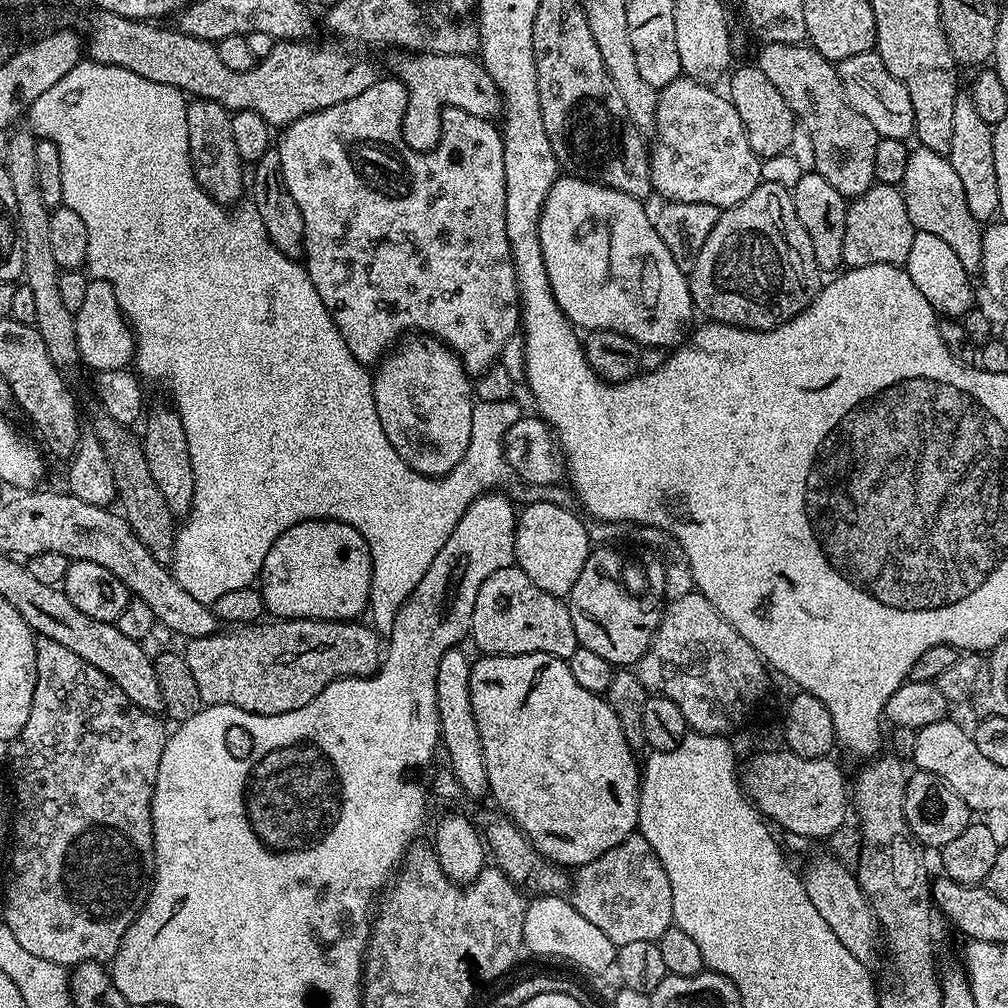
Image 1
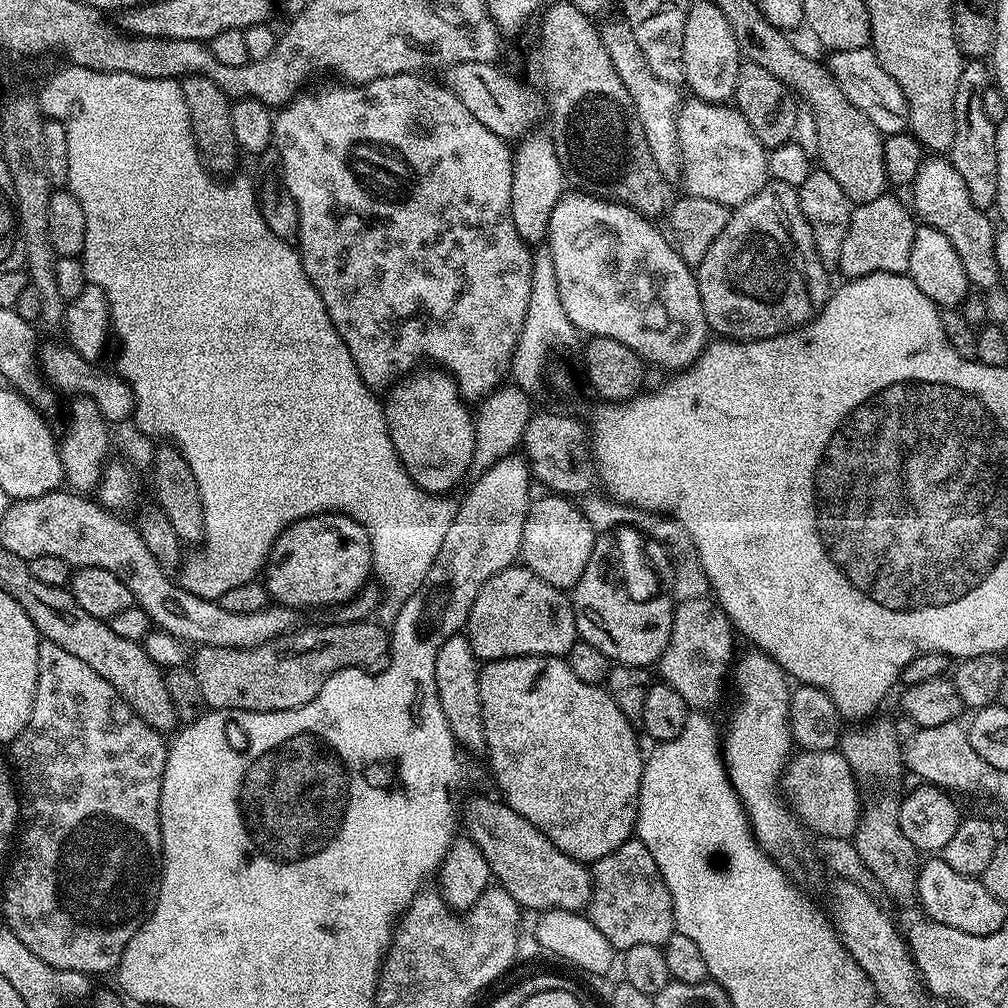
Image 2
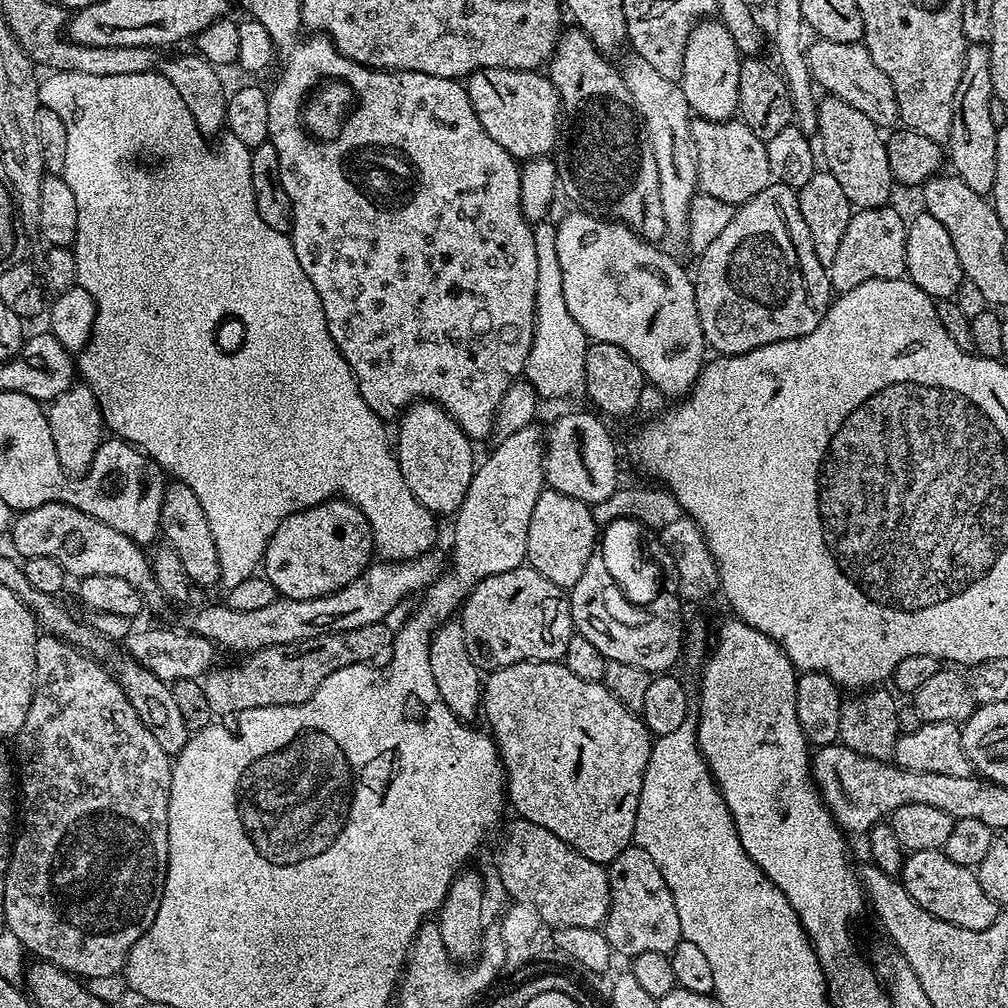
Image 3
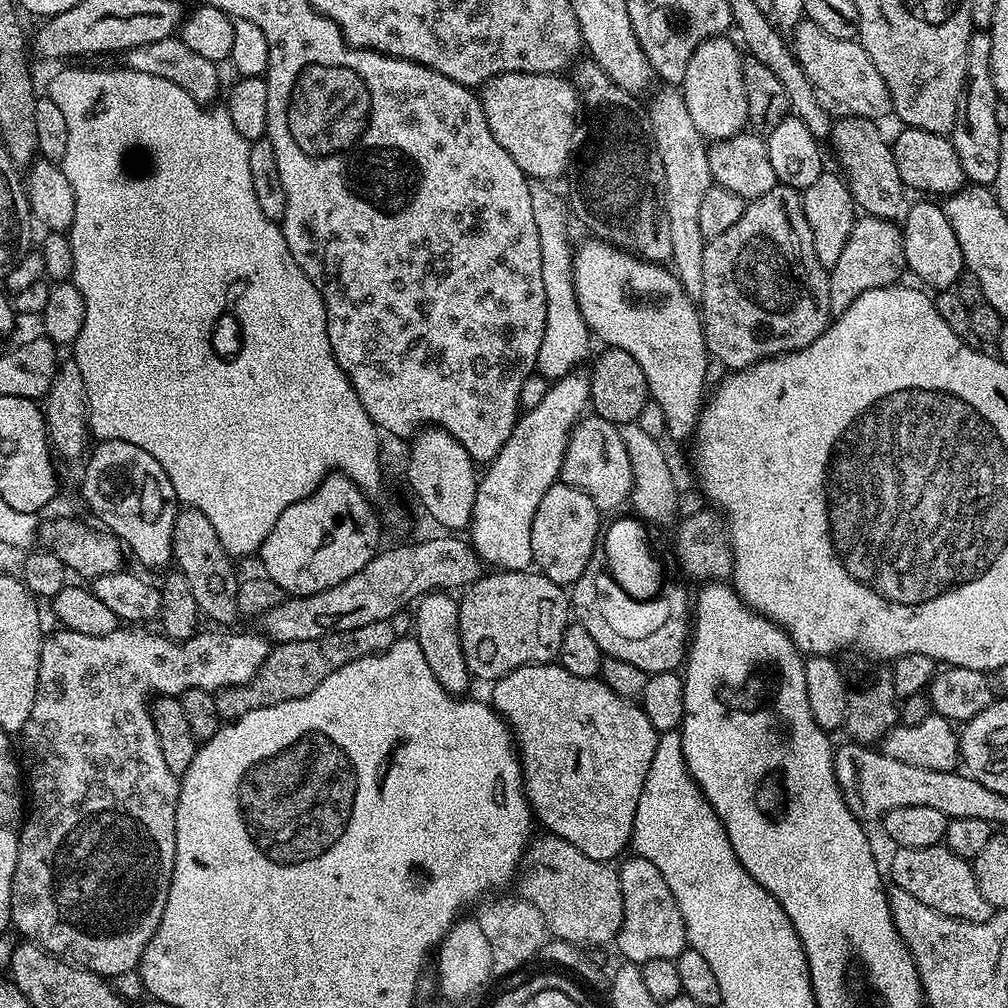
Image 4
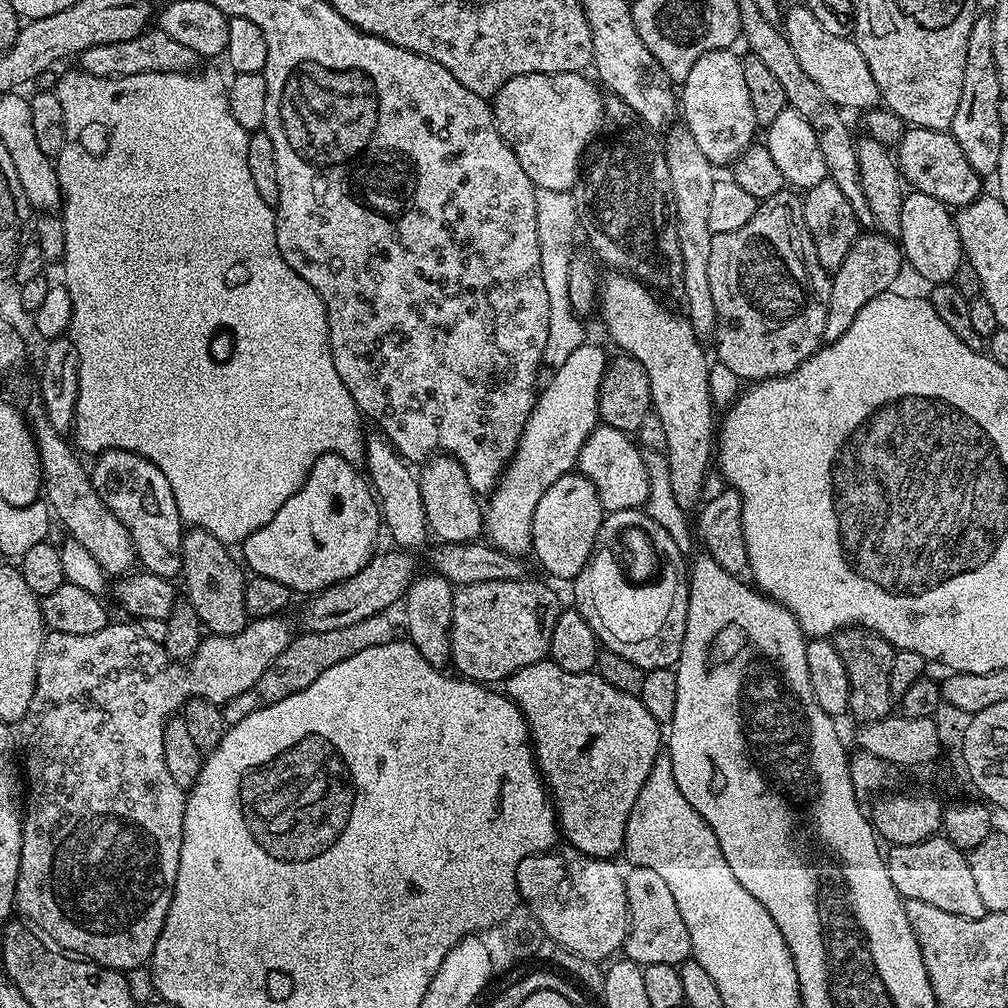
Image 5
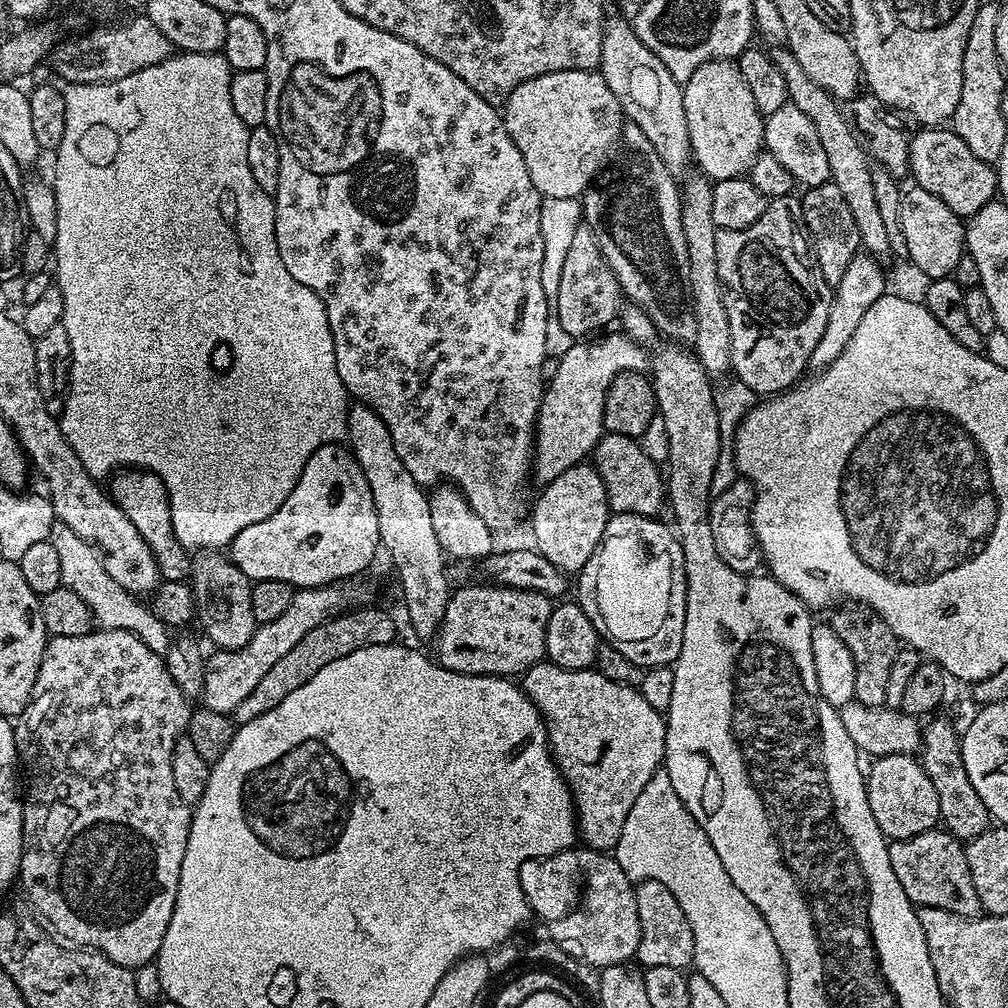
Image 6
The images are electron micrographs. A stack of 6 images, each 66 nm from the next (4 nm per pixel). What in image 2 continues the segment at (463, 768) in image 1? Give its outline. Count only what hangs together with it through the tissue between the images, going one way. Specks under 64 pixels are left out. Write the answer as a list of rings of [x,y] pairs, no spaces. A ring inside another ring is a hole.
[[[464,634],[451,636],[446,642],[442,642],[438,650],[438,658],[434,658],[434,686],[438,686],[438,702],[442,706],[442,714],[446,714],[446,722],[454,734],[457,745],[465,753],[483,753],[486,749],[486,730],[482,722],[482,698],[480,697],[480,669],[481,665],[477,661],[467,635]]]

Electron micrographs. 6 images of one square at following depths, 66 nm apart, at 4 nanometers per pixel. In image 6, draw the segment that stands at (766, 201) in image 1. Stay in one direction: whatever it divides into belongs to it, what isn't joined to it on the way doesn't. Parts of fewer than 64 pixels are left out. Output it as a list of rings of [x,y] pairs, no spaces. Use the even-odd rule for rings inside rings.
[[[800,196],[771,197],[762,218],[758,218],[754,226],[746,226],[746,230],[719,230],[716,245],[718,278],[724,287],[726,318],[730,322],[731,371],[735,379],[745,383],[757,397],[771,398],[787,392],[805,375],[810,354],[814,354],[814,346],[818,346],[818,338],[822,338],[822,330],[826,330],[834,295],[834,289],[822,278],[822,270],[818,270],[812,256]]]

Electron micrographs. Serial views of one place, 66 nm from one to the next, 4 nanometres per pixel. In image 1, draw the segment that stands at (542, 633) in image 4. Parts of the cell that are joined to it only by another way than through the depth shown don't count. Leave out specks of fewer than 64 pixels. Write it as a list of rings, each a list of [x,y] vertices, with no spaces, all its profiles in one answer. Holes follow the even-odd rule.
[[[515,566],[500,569],[482,582],[474,602],[470,640],[489,656],[541,652],[568,661],[578,647],[567,603],[561,597],[546,594],[546,590],[538,590],[522,569]]]

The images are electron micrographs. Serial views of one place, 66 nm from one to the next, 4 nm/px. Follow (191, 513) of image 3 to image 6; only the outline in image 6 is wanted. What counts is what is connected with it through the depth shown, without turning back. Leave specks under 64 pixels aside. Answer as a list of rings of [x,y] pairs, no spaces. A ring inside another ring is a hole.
[[[220,550],[197,551],[191,557],[191,561],[190,583],[192,593],[196,599],[198,624],[204,627],[205,634],[216,643],[215,647],[217,649],[225,652],[236,652],[242,646],[246,646],[246,642],[250,642],[250,638],[258,626],[254,618],[254,610],[250,610],[250,594],[252,593],[253,581],[248,580],[246,574],[242,574],[242,570],[238,570],[238,566],[234,566],[231,559]]]

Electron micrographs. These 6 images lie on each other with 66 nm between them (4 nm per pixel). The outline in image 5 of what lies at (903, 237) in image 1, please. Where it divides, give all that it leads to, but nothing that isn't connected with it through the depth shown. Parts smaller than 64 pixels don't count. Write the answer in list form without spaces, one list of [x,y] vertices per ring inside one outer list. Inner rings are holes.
[[[868,230],[856,237],[854,246],[850,246],[850,254],[846,254],[842,266],[831,273],[832,297],[826,310],[825,341],[831,342],[842,338],[846,330],[850,330],[850,322],[858,318],[858,310],[866,306],[874,297],[881,296],[893,287],[892,284],[900,276],[900,267],[905,267],[903,251],[893,237],[881,234],[876,230]]]

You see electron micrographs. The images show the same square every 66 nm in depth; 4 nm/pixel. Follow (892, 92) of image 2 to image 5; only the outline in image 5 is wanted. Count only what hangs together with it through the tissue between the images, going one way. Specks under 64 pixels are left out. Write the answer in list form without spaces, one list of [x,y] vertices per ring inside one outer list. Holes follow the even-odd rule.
[[[797,6],[783,13],[782,31],[794,49],[802,70],[819,88],[826,93],[826,98],[834,102],[841,110],[875,108],[881,103],[878,82],[874,82],[874,74],[870,74],[870,66],[866,66],[866,58],[862,58],[862,50],[858,50],[855,39],[830,34],[814,14],[803,6]]]

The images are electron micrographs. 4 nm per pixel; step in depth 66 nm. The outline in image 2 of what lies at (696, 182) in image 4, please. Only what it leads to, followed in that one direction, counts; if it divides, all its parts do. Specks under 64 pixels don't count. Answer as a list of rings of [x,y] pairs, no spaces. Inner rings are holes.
[[[623,18],[608,20],[599,25],[602,46],[606,46],[606,54],[610,54],[610,62],[614,62],[614,71],[622,78],[622,86],[626,86],[626,94],[630,94],[634,110],[642,122],[642,130],[646,134],[646,142],[650,146],[650,154],[654,154],[654,162],[665,181],[672,182],[680,175],[680,148],[676,145],[676,111],[681,106],[677,85],[662,82],[646,66],[646,58],[642,58],[642,50],[638,50],[638,42],[634,42],[634,32],[630,30],[628,21]]]

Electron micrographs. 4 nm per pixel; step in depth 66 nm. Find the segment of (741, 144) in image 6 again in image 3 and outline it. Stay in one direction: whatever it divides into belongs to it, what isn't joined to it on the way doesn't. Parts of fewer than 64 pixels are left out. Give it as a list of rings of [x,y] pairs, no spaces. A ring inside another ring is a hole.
[[[716,18],[701,19],[690,30],[686,54],[682,62],[680,89],[686,94],[689,109],[701,120],[731,120],[740,107],[738,70],[742,53],[734,46],[730,30]]]

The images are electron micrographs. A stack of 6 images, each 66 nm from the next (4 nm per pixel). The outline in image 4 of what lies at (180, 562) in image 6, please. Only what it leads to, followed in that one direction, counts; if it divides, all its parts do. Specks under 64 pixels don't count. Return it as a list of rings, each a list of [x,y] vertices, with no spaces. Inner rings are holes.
[[[101,440],[95,448],[96,460],[89,462],[89,472],[80,484],[85,506],[127,549],[131,559],[133,556],[144,568],[167,569],[173,563],[174,493],[166,470],[142,446],[134,446],[134,442]]]

